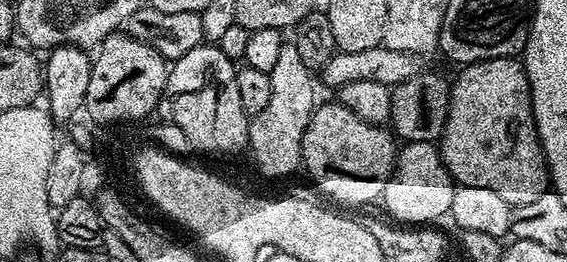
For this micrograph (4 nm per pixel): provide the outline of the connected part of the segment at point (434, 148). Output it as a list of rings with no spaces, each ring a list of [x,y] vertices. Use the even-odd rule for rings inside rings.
[[[405,142],[397,153],[393,177],[387,182],[383,205],[394,221],[405,226],[429,226],[440,216],[449,216],[455,181],[450,176],[441,149],[433,142]]]

